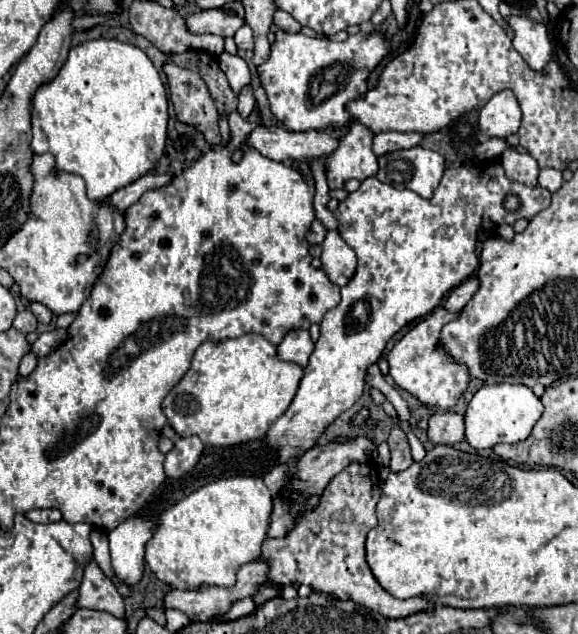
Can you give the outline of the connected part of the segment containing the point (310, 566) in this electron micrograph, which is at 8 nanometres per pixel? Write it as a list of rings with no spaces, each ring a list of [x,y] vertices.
[[[352,462],[336,474],[326,486],[314,510],[304,512],[294,522],[294,530],[286,538],[266,538],[262,544],[262,560],[268,564],[266,580],[284,584],[308,584],[316,592],[336,596],[340,600],[354,600],[386,618],[406,618],[414,612],[432,610],[434,606],[424,598],[398,600],[390,596],[374,578],[366,562],[366,534],[376,526],[376,504],[382,496],[376,464]]]

